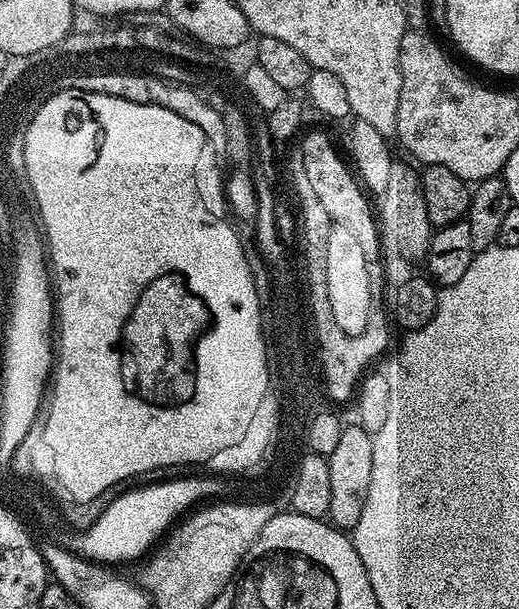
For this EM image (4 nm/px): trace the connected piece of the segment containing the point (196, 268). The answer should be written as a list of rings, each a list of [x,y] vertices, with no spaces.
[[[72,90],[67,98],[59,98],[54,104],[47,106],[46,112],[38,117],[37,124],[29,125],[25,135],[25,169],[31,182],[33,199],[37,201],[37,209],[41,215],[41,225],[45,228],[45,240],[49,246],[49,260],[51,272],[55,277],[55,328],[61,331],[61,337],[55,340],[55,363],[51,368],[51,391],[47,396],[49,413],[45,422],[44,441],[52,449],[55,458],[57,472],[61,472],[60,482],[64,482],[69,493],[76,497],[91,497],[99,490],[99,486],[114,486],[117,482],[123,482],[127,477],[141,476],[141,473],[150,470],[156,471],[160,464],[177,466],[177,460],[201,460],[201,456],[209,456],[209,452],[217,452],[217,448],[225,448],[225,444],[233,444],[241,432],[245,432],[245,424],[249,424],[249,415],[261,396],[261,388],[265,388],[265,364],[261,364],[261,340],[257,335],[257,307],[260,304],[258,296],[258,281],[253,281],[255,272],[249,268],[247,259],[244,258],[245,244],[237,237],[237,232],[228,224],[228,219],[211,214],[211,210],[201,201],[201,196],[195,186],[195,162],[199,154],[207,147],[207,141],[203,130],[195,126],[195,122],[187,122],[187,118],[179,118],[171,110],[163,110],[158,104],[140,104],[139,102],[127,102],[123,98],[111,98],[107,94],[91,94],[83,90]]]

